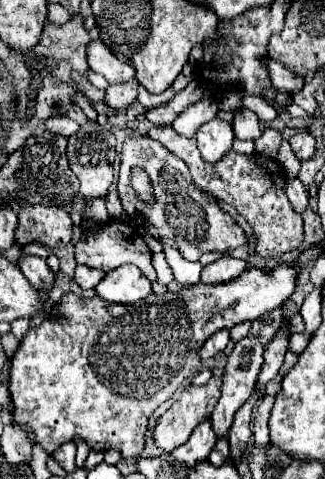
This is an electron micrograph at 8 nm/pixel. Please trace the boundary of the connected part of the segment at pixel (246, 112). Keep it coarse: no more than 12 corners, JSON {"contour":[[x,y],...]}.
{"contour":[[245,106],[235,110],[235,138],[253,140],[261,134],[257,114]]}

